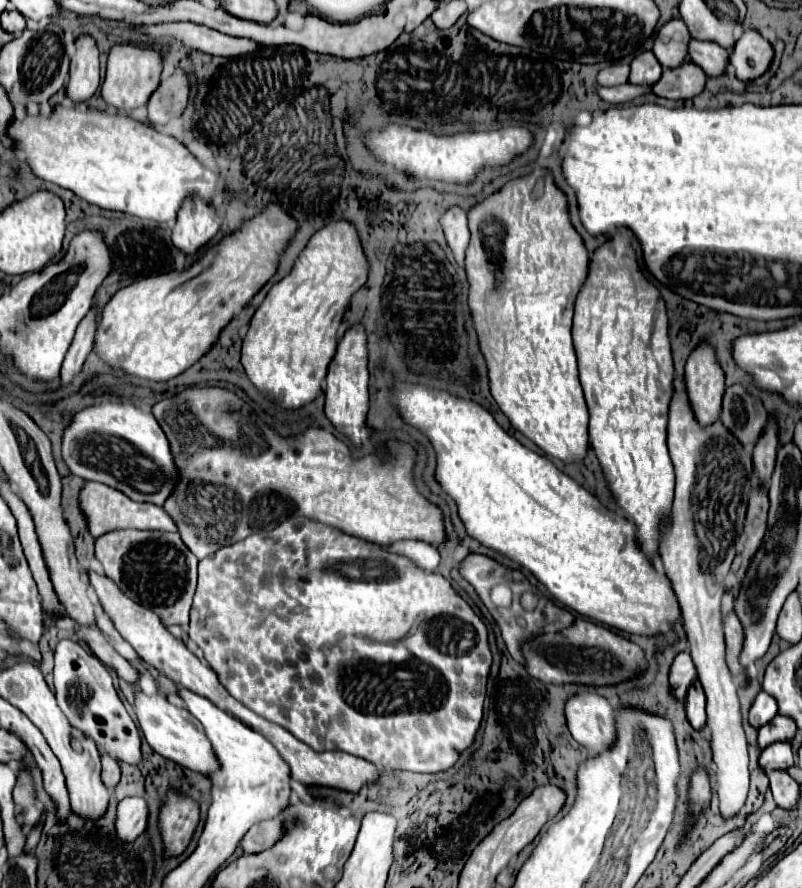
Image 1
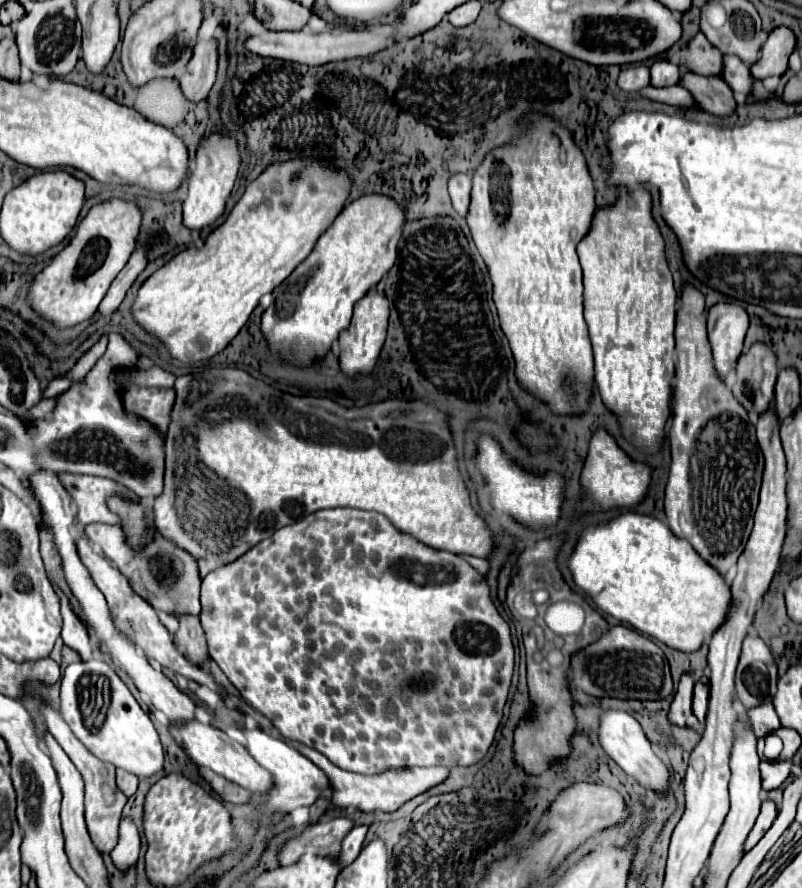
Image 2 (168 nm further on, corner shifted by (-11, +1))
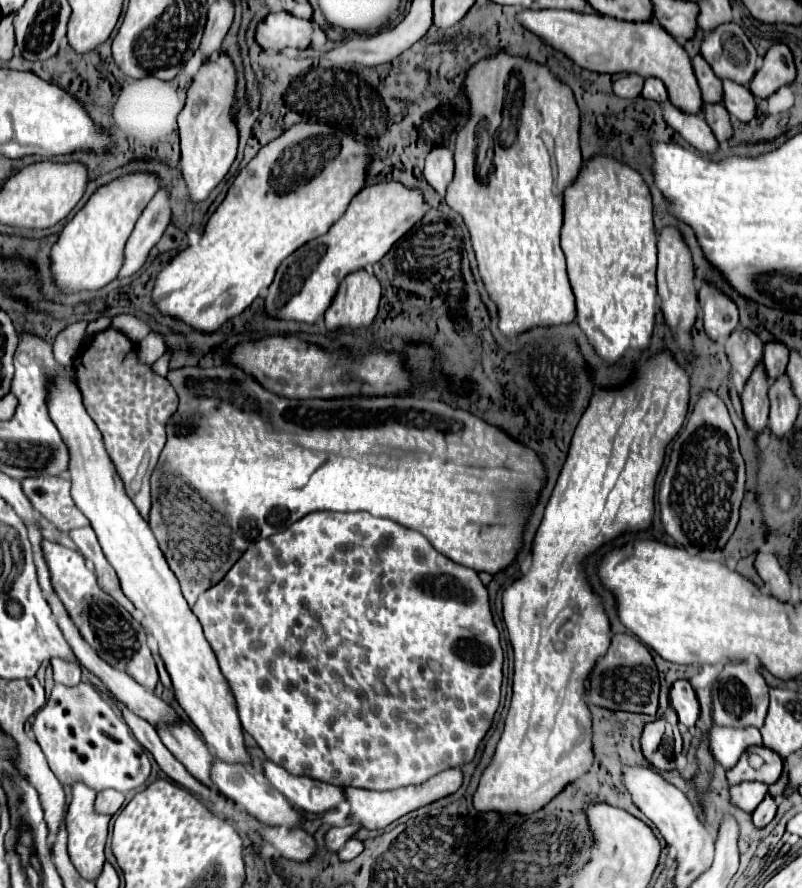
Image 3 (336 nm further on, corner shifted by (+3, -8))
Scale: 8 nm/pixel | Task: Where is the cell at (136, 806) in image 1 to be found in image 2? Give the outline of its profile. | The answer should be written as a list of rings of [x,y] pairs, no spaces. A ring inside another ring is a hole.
[[[122,818],[120,840],[118,840],[116,848],[110,852],[110,858],[120,872],[128,872],[136,864],[138,852],[140,852],[138,828],[134,826],[134,822],[130,818]]]

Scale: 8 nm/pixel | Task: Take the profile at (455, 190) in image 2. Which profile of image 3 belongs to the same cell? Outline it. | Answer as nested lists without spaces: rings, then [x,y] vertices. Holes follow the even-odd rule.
[[[434,149],[432,155],[426,157],[426,169],[424,169],[424,177],[428,181],[428,185],[434,187],[434,191],[444,197],[448,185],[454,179],[454,159],[452,159],[452,151],[444,149]]]

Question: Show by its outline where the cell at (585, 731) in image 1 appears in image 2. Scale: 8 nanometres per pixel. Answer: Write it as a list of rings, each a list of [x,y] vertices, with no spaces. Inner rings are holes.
[[[606,710],[600,720],[600,742],[608,756],[632,778],[636,778],[640,784],[648,786],[650,790],[658,794],[666,794],[670,788],[670,772],[668,766],[654,754],[650,740],[642,732],[642,726],[622,710]]]

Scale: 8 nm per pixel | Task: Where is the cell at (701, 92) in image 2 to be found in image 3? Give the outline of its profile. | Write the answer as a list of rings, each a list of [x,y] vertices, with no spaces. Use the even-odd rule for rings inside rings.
[[[704,103],[702,105],[702,117],[710,125],[712,133],[716,135],[718,143],[724,143],[732,137],[732,125],[730,125],[730,115],[724,109],[722,103]]]

